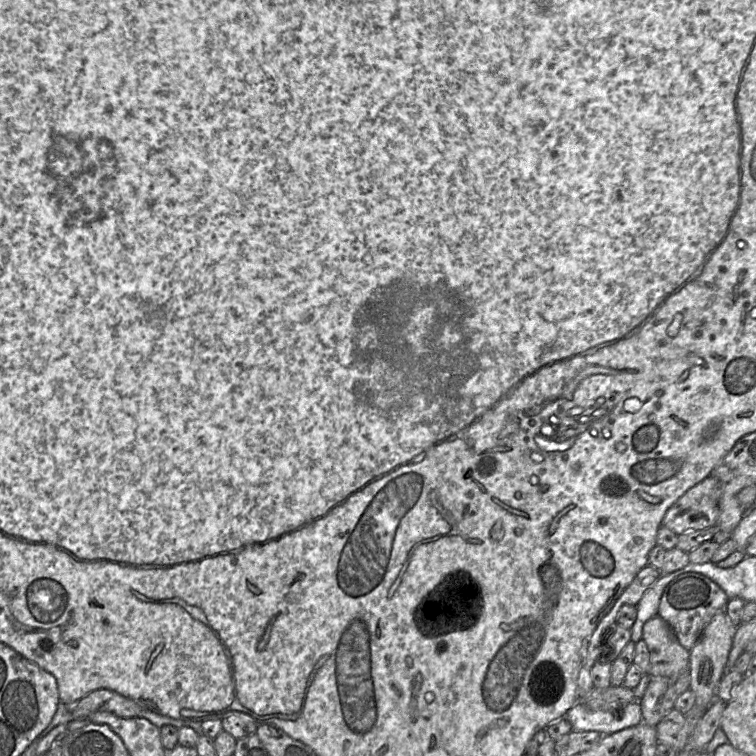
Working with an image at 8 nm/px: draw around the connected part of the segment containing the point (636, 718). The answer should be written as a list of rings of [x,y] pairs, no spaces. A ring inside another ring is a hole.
[[[643,674],[639,684],[633,689],[636,701],[626,704],[622,709],[591,710],[581,703],[575,703],[565,718],[575,731],[597,731],[603,736],[641,724],[640,699],[644,696],[650,682],[650,675]]]

